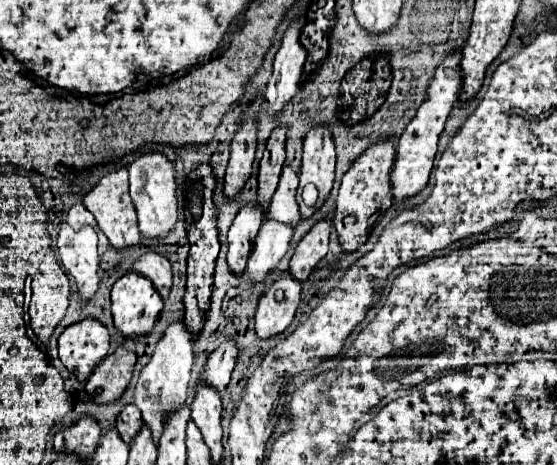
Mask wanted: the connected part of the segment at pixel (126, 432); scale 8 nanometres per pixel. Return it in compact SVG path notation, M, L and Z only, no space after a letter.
M135 404L125 406L125 410L117 418L117 432L119 432L121 440L125 444L131 444L141 428L143 428L143 420L139 416L139 408Z

